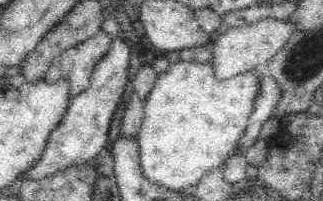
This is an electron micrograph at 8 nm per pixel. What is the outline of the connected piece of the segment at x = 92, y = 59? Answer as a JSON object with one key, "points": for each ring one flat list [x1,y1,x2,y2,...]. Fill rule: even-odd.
{"points":[[101,28,53,58,44,75,45,79,49,80,49,83,53,83,62,75,71,75,72,93,75,95,89,85,94,67,107,54,111,43,111,34]]}

